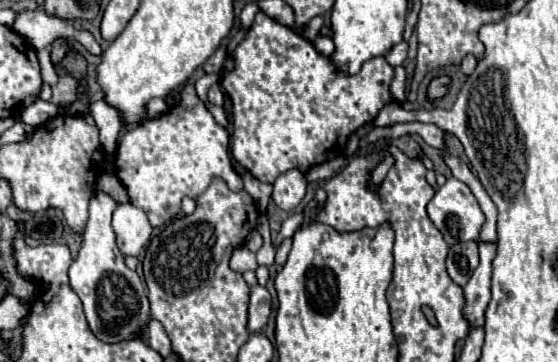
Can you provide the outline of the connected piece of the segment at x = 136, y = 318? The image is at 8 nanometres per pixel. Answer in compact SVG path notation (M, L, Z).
M94 191L90 199L90 217L82 233L82 245L78 257L72 261L68 269L70 287L82 299L84 313L94 335L106 343L116 343L124 339L132 339L134 333L144 329L150 319L150 307L146 297L146 287L142 285L136 271L128 269L124 263L124 255L118 251L114 229L112 229L112 213L118 203L104 191Z

